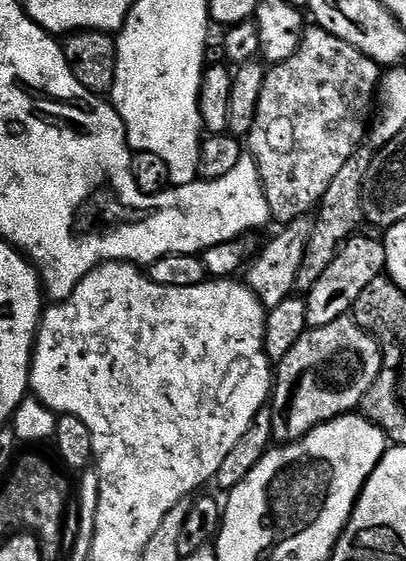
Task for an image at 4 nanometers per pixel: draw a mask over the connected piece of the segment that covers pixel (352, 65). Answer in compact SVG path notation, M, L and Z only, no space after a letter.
M319 27L305 28L302 43L294 55L286 63L273 65L265 72L262 99L258 99L258 115L246 138L246 149L256 161L273 222L287 223L309 216L319 206L326 187L330 187L346 159L365 144L381 76L381 66L374 59Z

